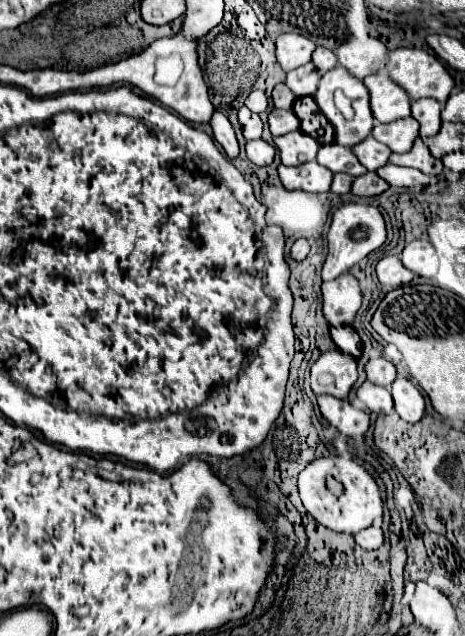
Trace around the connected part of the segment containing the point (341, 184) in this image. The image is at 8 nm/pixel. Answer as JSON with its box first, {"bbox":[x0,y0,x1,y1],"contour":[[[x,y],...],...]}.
{"bbox":[331,173,353,193],"contour":[[[335,173],[333,175],[333,183],[331,183],[331,191],[333,193],[349,193],[351,191],[351,181],[353,181],[353,177],[349,177],[349,175],[345,175],[345,173]]]}

